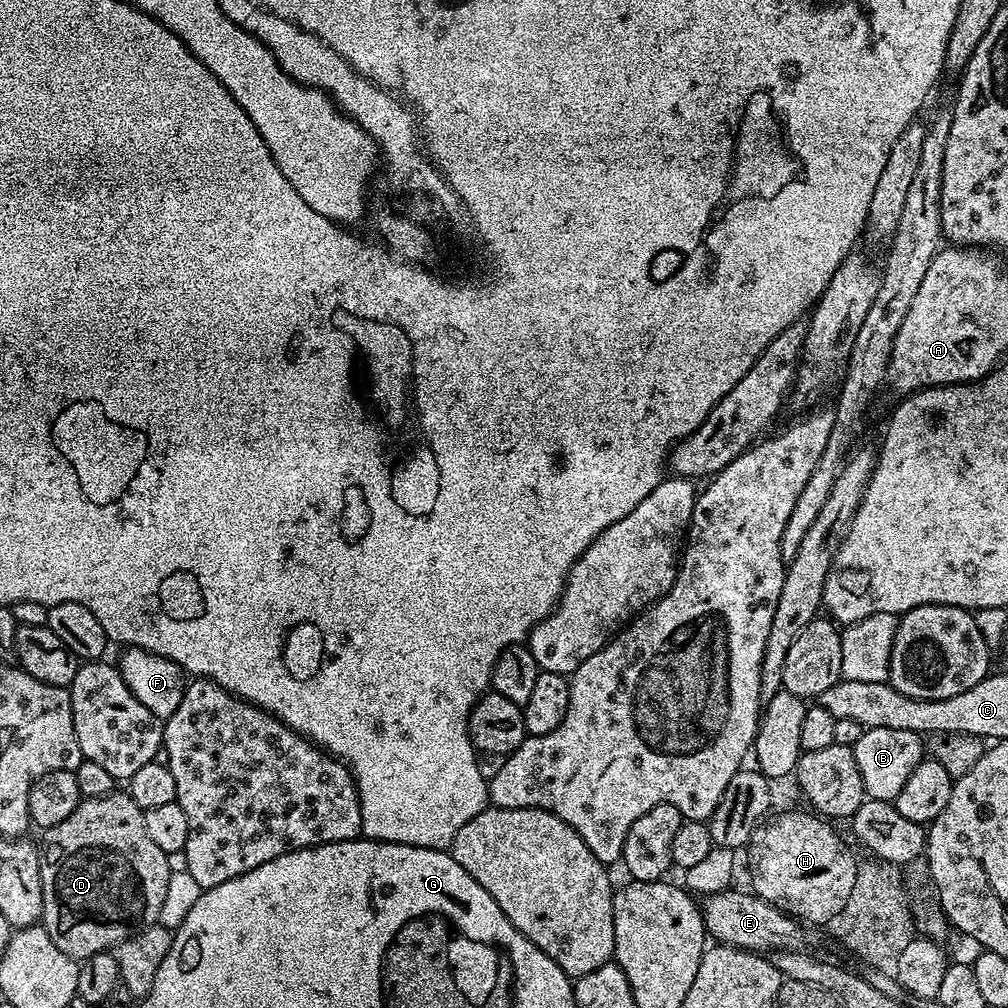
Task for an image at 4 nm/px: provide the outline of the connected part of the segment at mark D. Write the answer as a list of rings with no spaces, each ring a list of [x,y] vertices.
[[[113,790],[105,796],[89,796],[81,799],[80,805],[63,822],[58,822],[58,826],[47,829],[43,833],[44,841],[39,841],[38,851],[40,853],[40,877],[42,878],[42,902],[44,903],[44,915],[42,917],[42,927],[48,931],[54,946],[62,950],[62,954],[69,956],[71,960],[77,962],[90,958],[99,952],[106,952],[115,949],[116,945],[128,940],[130,937],[141,932],[143,928],[151,928],[157,923],[162,910],[162,901],[166,898],[166,882],[170,882],[170,866],[168,865],[168,853],[158,850],[158,845],[150,839],[150,834],[146,834],[146,822],[144,821],[144,809],[134,802],[134,798],[124,790]]]

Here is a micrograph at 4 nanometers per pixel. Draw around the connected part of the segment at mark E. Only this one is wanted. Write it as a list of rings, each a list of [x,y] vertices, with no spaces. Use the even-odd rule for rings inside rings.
[[[725,890],[715,892],[713,896],[703,897],[702,911],[704,914],[704,931],[713,941],[721,945],[738,948],[745,952],[767,954],[778,950],[791,952],[803,949],[804,932],[801,921],[791,917],[781,908],[768,904],[751,890],[732,892]]]

